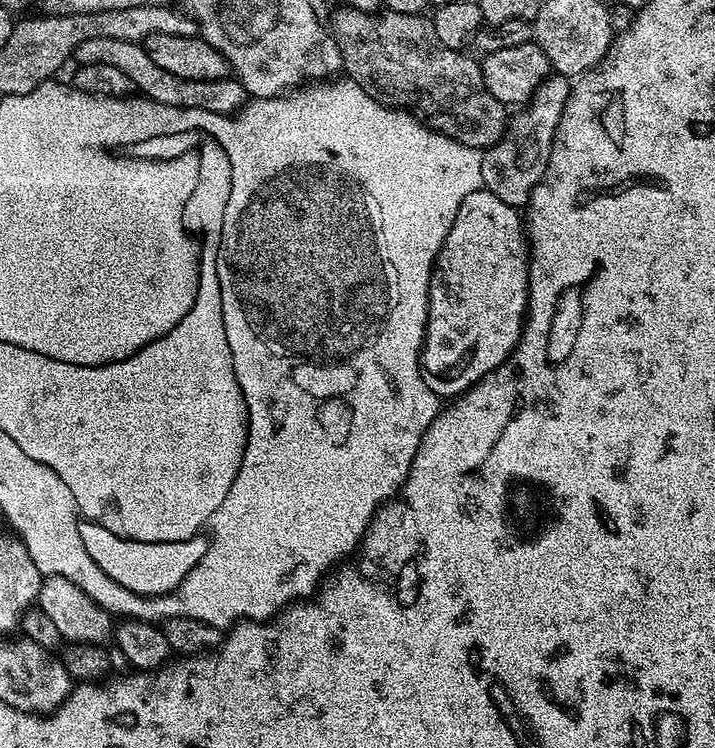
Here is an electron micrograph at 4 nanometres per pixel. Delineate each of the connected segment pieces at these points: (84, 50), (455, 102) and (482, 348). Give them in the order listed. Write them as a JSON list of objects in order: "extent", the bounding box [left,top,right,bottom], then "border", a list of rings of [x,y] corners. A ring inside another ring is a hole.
[{"extent":[74,38,246,116],"border":[[[92,38],[90,42],[82,42],[82,46],[76,48],[74,60],[77,65],[97,64],[98,66],[114,66],[115,69],[122,70],[122,74],[126,74],[126,78],[134,82],[137,93],[143,94],[151,103],[153,100],[156,104],[164,104],[160,106],[168,110],[193,108],[231,116],[238,113],[246,103],[246,93],[239,80],[235,78],[223,80],[178,78],[178,74],[170,74],[162,70],[162,66],[154,63],[150,54],[146,54],[143,43],[122,42],[120,38]]]},{"extent":[330,7,506,150],"border":[[[337,7],[335,11],[330,31],[344,59],[343,71],[347,79],[362,86],[362,90],[366,90],[370,98],[388,108],[410,112],[416,118],[423,117],[424,108],[420,104],[428,104],[428,127],[454,138],[454,142],[462,142],[462,146],[483,150],[494,146],[503,138],[506,131],[506,106],[498,102],[494,94],[490,94],[490,90],[486,90],[480,60],[475,55],[467,56],[467,51],[438,42],[438,34],[427,15],[385,11],[384,16],[380,16],[381,14],[347,7]]]},{"extent":[420,190,529,398],"border":[[[481,190],[470,194],[458,206],[458,214],[432,268],[424,349],[420,351],[420,373],[436,396],[455,398],[467,392],[487,372],[512,357],[526,323],[529,255],[525,217],[502,202],[502,198],[494,198],[494,194]]]}]

